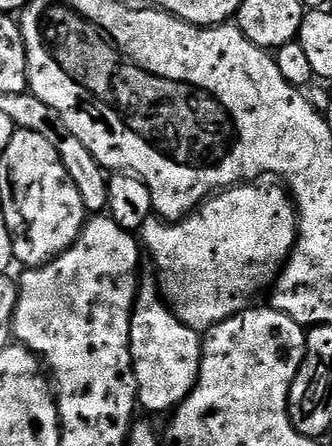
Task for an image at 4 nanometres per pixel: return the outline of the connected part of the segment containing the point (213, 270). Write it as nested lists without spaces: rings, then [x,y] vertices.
[[[249,181],[244,185],[238,185],[222,190],[220,193],[214,194],[205,200],[197,210],[192,211],[190,215],[186,215],[180,221],[166,221],[160,217],[151,217],[145,222],[139,232],[140,242],[143,244],[144,250],[153,254],[153,259],[157,262],[157,275],[159,280],[159,291],[163,296],[164,302],[170,311],[175,313],[175,317],[179,317],[179,321],[186,323],[191,329],[205,333],[209,328],[219,325],[223,321],[227,321],[231,317],[240,315],[254,302],[253,299],[261,290],[268,288],[270,284],[276,280],[281,273],[281,268],[289,262],[289,255],[294,251],[299,238],[299,212],[296,202],[288,190],[284,186],[268,187],[265,181]]]

